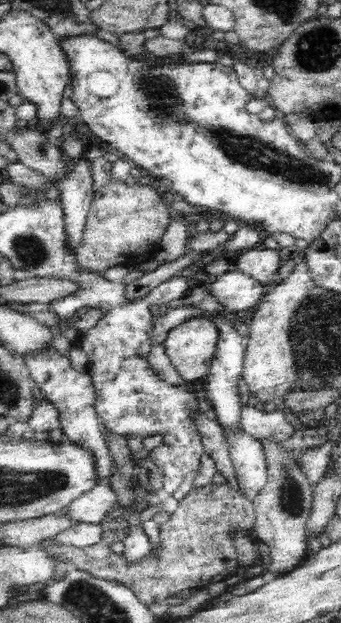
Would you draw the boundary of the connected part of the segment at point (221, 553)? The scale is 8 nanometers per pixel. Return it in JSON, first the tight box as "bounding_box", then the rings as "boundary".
{"bounding_box":[39,483,256,605],"boundary":[[[229,483],[226,484],[207,484],[203,487],[193,487],[180,501],[173,515],[164,524],[160,525],[159,530],[159,550],[147,553],[136,561],[127,561],[127,557],[122,553],[116,554],[108,547],[108,543],[103,540],[93,543],[91,546],[77,548],[74,546],[57,546],[51,544],[53,538],[47,538],[39,542],[43,548],[49,564],[51,565],[57,559],[63,559],[63,562],[69,563],[70,567],[85,570],[95,578],[111,580],[123,583],[131,588],[137,595],[137,598],[146,605],[155,602],[163,603],[170,596],[178,596],[178,593],[185,588],[209,587],[211,583],[225,580],[227,577],[236,573],[240,567],[237,553],[231,546],[227,531],[231,527],[239,529],[251,529],[253,531],[256,512],[253,501],[247,497],[239,488],[233,488]]]}

